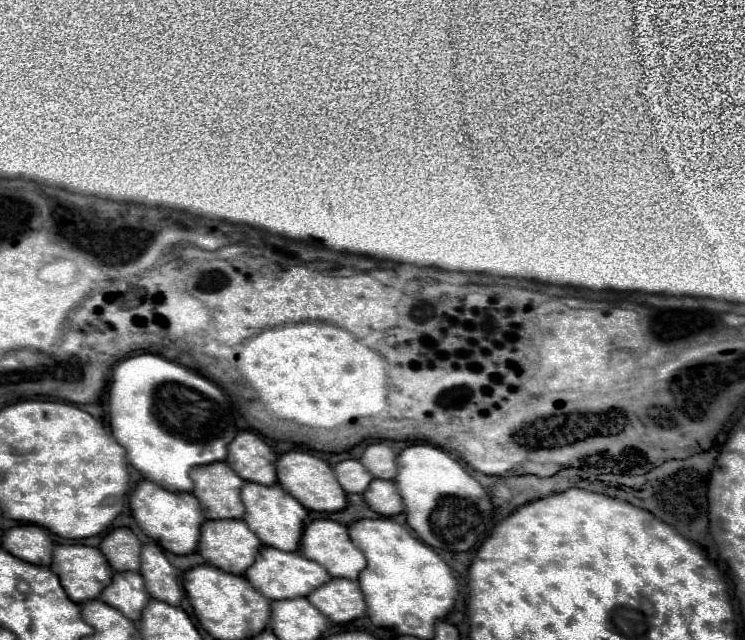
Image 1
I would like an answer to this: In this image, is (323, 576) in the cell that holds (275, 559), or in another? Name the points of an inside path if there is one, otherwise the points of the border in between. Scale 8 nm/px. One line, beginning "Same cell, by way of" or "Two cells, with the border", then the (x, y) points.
Same cell, by way of (289, 560), (318, 571)

